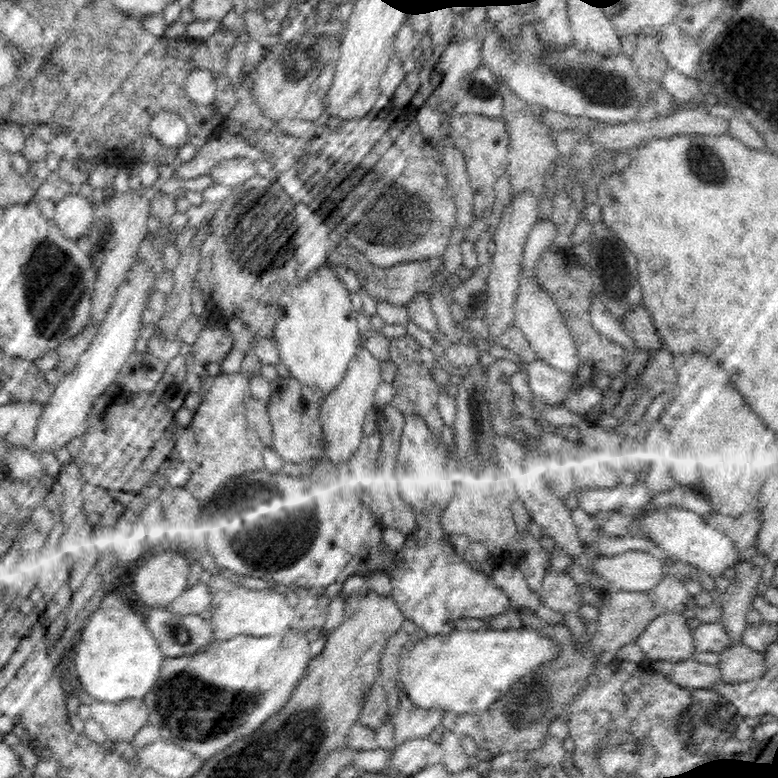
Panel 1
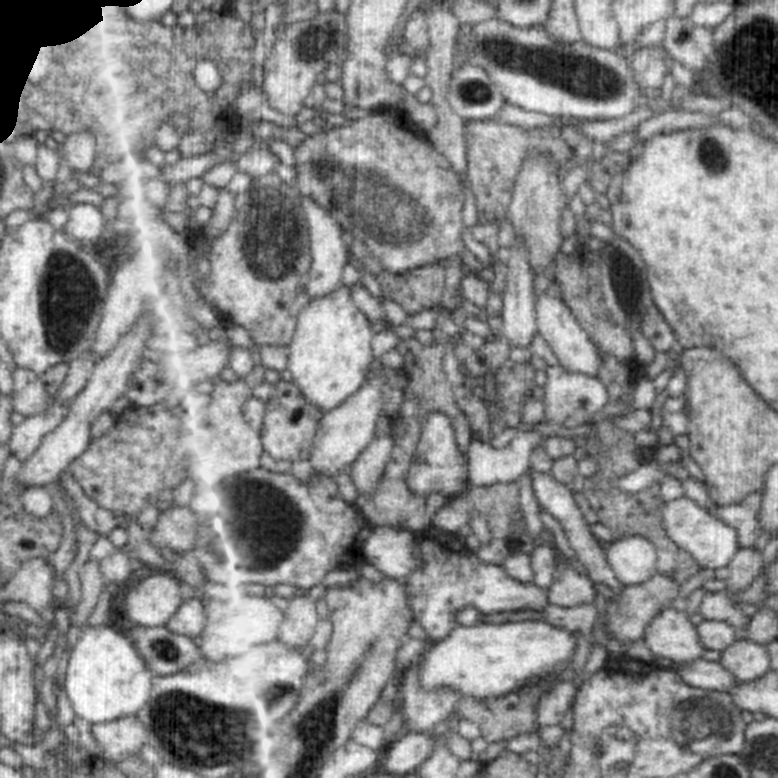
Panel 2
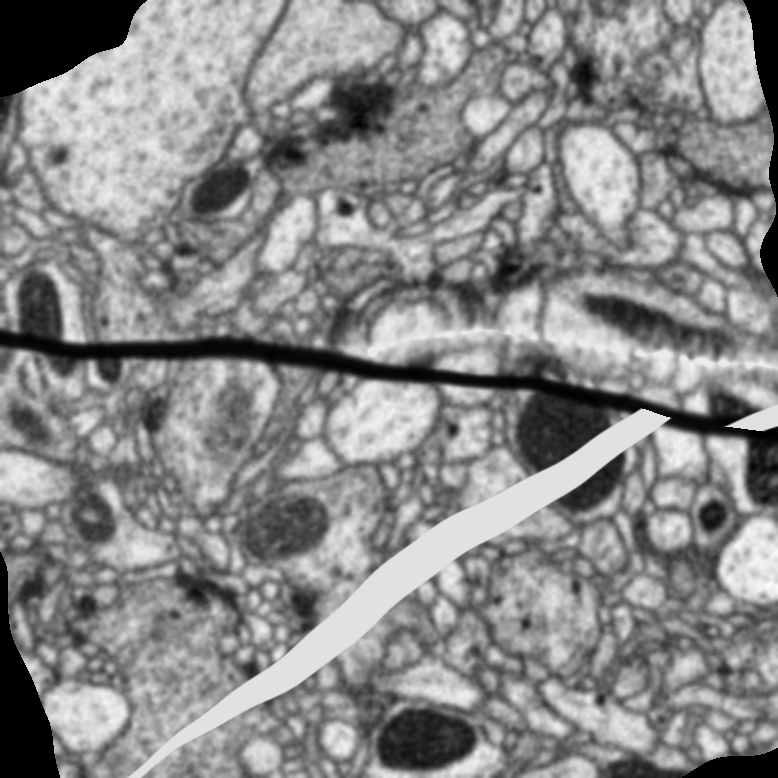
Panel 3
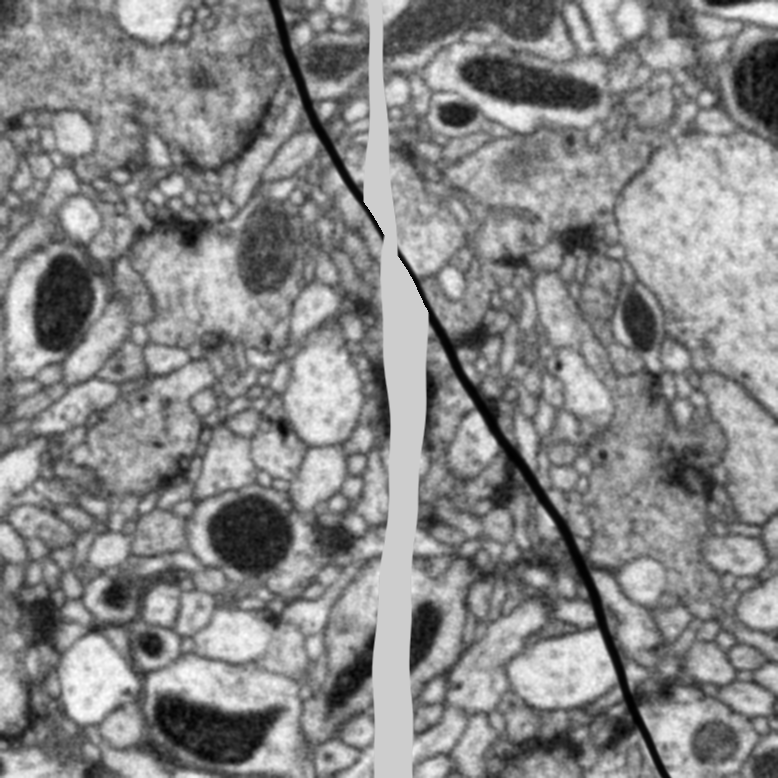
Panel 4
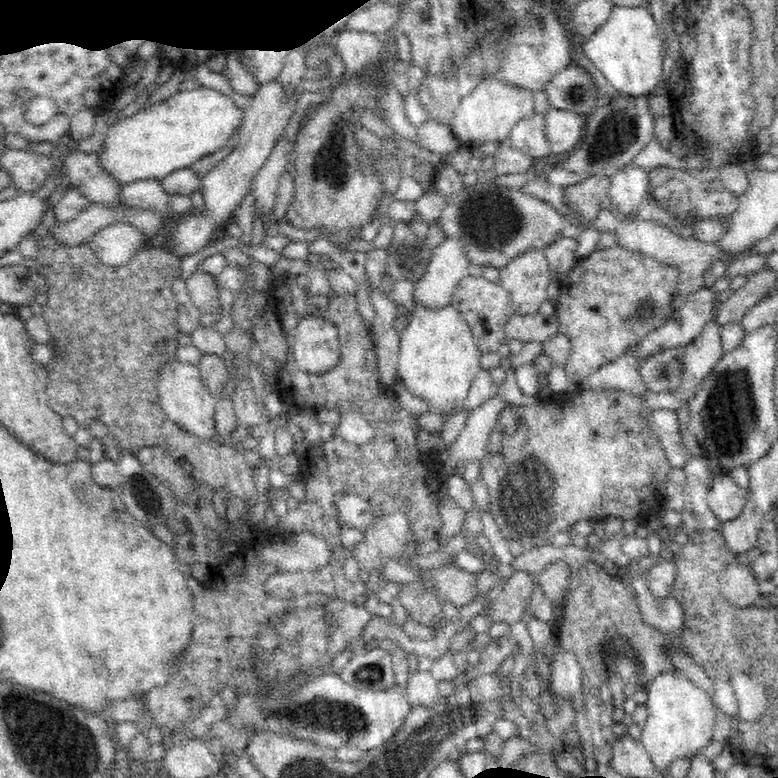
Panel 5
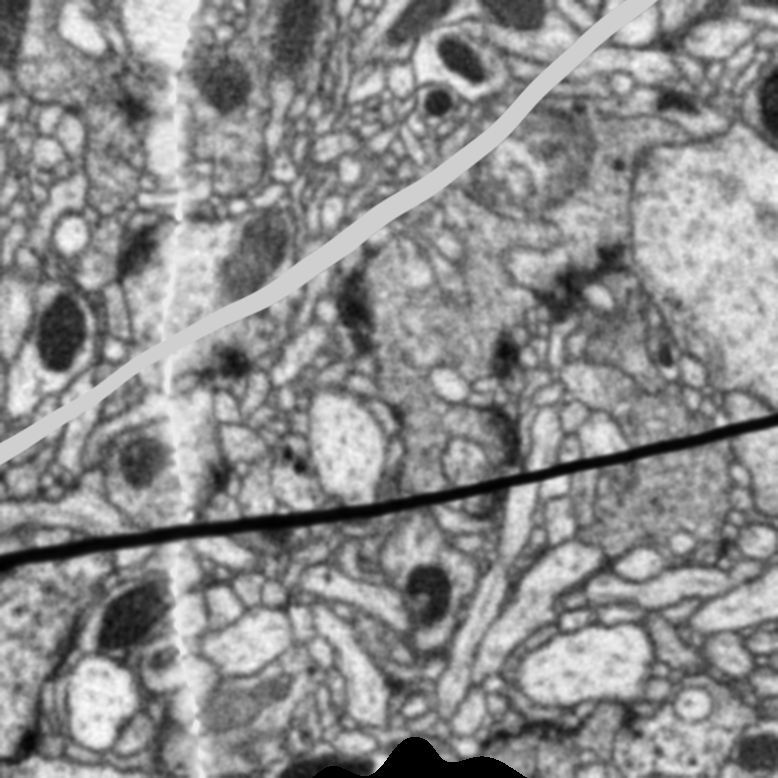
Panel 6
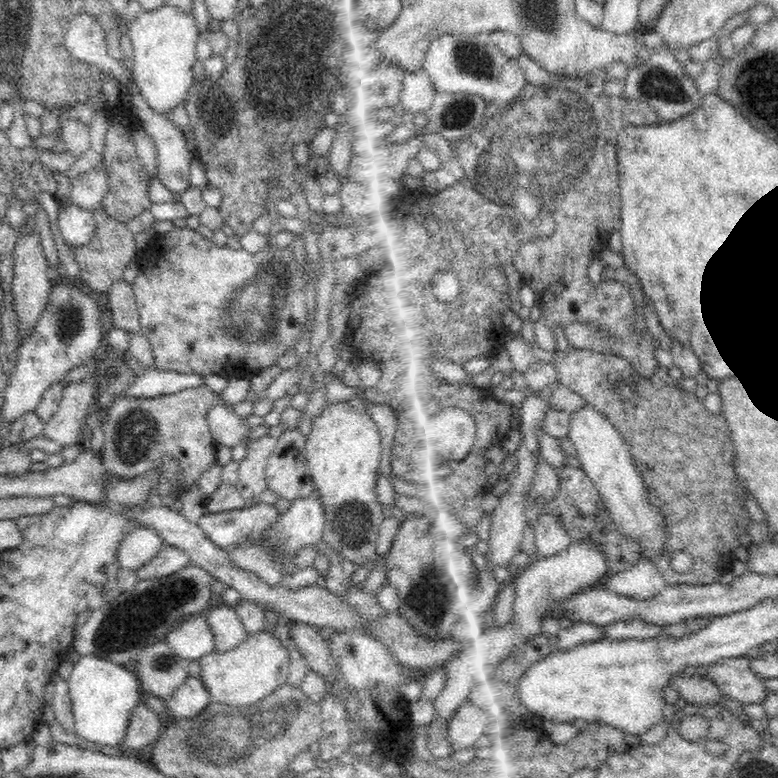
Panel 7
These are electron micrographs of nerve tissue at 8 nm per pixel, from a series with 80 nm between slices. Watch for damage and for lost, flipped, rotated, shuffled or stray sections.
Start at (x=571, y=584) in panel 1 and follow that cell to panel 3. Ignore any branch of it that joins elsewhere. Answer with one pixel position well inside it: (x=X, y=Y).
(x=525, y=154)

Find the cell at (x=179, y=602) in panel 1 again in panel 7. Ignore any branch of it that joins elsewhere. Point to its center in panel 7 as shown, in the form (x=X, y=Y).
(x=229, y=633)

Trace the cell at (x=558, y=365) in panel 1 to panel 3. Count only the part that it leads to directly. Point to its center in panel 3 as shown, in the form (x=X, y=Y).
(x=296, y=224)

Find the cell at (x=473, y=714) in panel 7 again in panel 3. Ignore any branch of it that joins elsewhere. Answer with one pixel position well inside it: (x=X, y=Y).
(x=711, y=213)

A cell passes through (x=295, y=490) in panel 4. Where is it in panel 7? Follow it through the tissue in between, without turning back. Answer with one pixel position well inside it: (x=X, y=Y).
(x=303, y=525)

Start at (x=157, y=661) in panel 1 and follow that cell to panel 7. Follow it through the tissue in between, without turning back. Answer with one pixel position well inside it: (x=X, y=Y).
(x=102, y=695)

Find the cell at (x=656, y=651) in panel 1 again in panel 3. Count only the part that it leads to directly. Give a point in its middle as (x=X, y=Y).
(x=548, y=39)

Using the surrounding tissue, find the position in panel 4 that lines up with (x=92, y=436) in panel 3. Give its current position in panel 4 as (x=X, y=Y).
(x=401, y=77)

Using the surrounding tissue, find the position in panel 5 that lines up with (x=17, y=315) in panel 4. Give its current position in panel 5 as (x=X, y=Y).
(x=769, y=399)

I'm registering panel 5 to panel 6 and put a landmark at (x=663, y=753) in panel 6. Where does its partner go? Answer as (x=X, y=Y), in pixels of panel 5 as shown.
(x=60, y=56)

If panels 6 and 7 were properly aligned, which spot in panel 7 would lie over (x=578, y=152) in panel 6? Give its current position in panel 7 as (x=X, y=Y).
(x=576, y=136)

